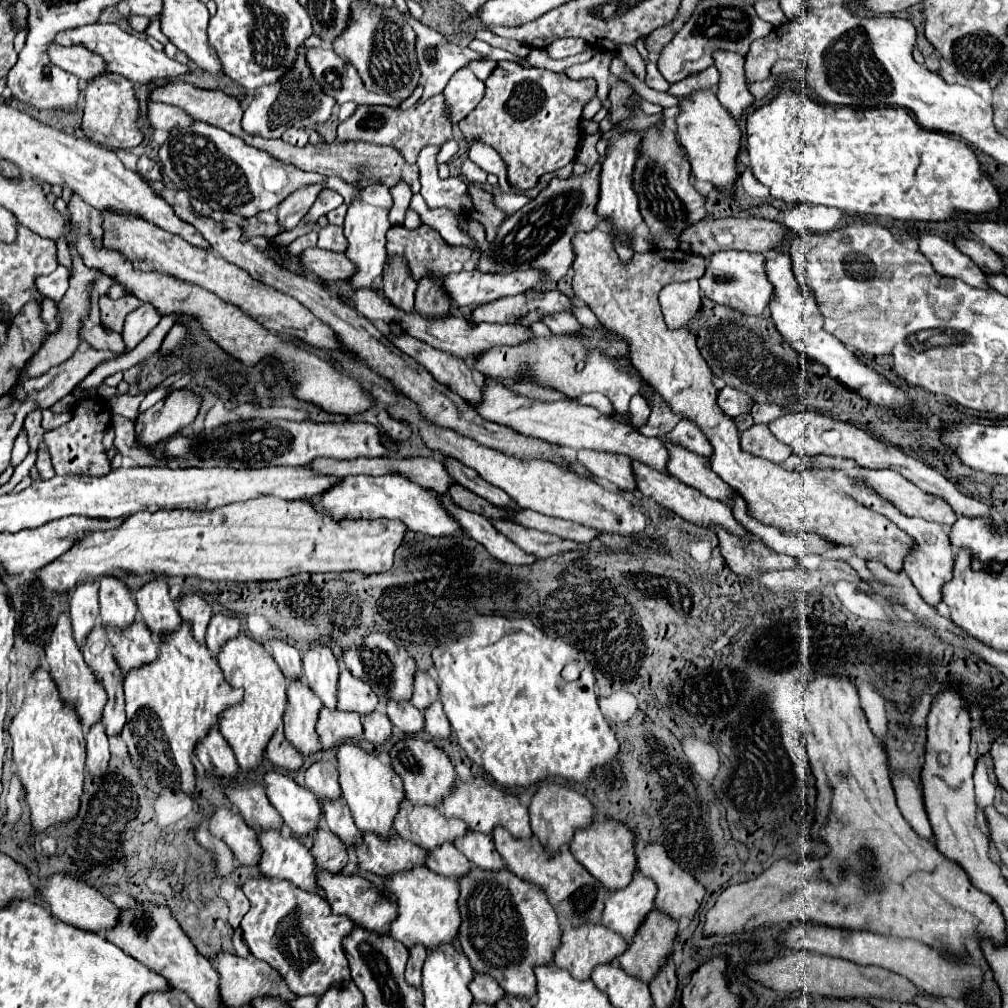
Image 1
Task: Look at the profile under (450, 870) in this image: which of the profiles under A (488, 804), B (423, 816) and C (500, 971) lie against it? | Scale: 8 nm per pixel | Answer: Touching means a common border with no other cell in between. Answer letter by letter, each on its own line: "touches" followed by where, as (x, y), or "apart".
A: apart
B: touches (441, 845)
C: touches (466, 874)

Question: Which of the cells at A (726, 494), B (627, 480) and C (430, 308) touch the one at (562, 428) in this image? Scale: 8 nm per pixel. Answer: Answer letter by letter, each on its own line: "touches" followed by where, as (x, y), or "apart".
A: touches (669, 456)
B: touches (606, 452)
C: apart

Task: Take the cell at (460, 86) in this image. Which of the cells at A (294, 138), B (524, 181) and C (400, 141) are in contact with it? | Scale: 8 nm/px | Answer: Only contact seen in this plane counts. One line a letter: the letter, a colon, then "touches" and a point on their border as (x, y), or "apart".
A: apart
B: touches (476, 106)
C: touches (445, 111)

